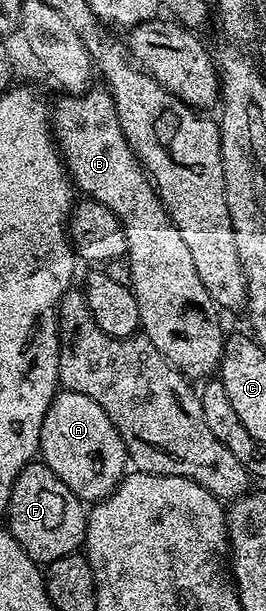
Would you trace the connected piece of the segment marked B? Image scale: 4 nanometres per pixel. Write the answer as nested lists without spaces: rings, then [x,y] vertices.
[[[89,89],[83,94],[65,94],[50,111],[50,126],[54,142],[72,180],[81,196],[101,203],[118,217],[126,233],[131,288],[138,301],[138,313],[143,338],[149,339],[189,380],[207,380],[220,369],[226,331],[220,328],[220,319],[212,313],[195,313],[176,305],[213,304],[198,269],[190,257],[190,248],[182,241],[182,233],[168,216],[164,202],[148,178],[136,154],[130,149],[118,121],[112,92],[107,89]]]

